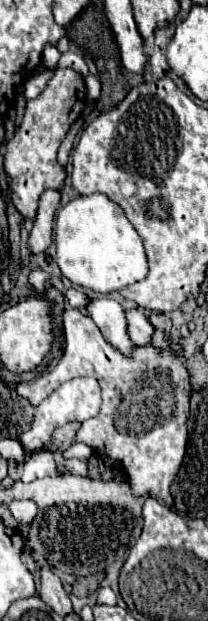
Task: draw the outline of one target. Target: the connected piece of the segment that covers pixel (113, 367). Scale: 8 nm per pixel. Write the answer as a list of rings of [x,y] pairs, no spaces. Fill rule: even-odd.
[[[75,308],[65,310],[63,326],[63,358],[47,374],[17,384],[19,396],[25,396],[35,406],[59,384],[77,376],[93,376],[101,384],[103,406],[95,418],[81,424],[77,442],[89,444],[101,456],[119,460],[129,476],[135,496],[167,498],[189,442],[189,374],[183,362],[171,352],[157,352],[155,346],[137,346],[133,356],[127,358],[107,344],[97,324],[87,314]]]

